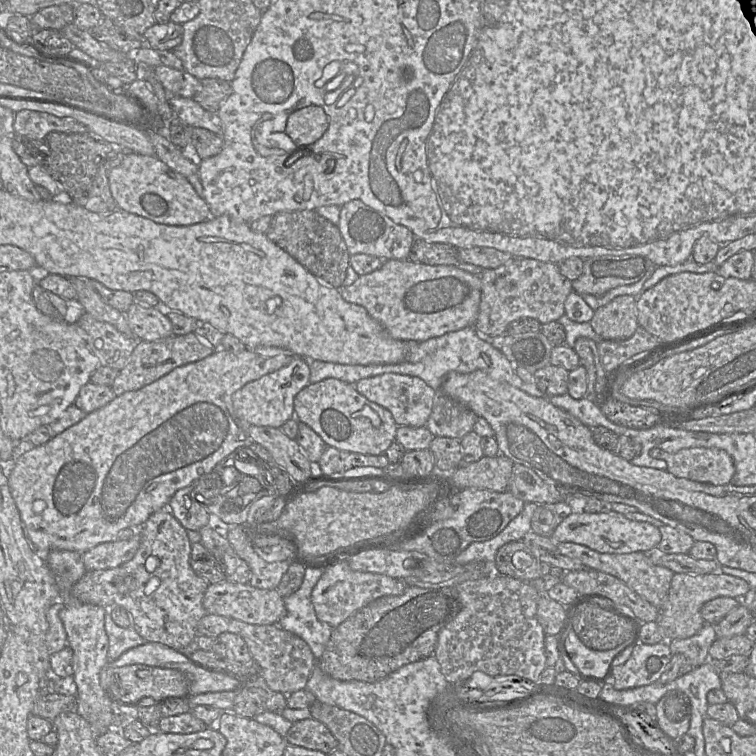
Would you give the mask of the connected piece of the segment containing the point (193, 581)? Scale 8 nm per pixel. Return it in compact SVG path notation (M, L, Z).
M169 509L151 514L138 531L140 545L130 561L115 568L86 572L73 585L70 596L81 603L106 609L119 605L127 610L132 627L146 642L183 649L196 638L198 622L207 614L203 597L209 583L192 569L187 530Z

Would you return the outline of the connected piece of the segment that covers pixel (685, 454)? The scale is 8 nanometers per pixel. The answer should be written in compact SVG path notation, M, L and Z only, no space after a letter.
M684 448L674 454L661 450L660 459L666 461L666 471L672 475L701 483L725 485L735 474L732 457L718 448Z

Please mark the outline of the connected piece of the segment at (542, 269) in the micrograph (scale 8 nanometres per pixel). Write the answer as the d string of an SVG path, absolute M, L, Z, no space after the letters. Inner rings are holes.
M512 258L502 266L483 270L480 278L481 301L474 328L484 337L497 337L506 334L510 323L520 318L533 318L541 324L557 321L565 314L565 300L573 291L572 282L560 273L557 264L530 258Z

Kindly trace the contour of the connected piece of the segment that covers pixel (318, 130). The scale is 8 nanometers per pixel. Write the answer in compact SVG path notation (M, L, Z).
M316 105L292 112L286 123L285 133L298 148L305 148L318 141L328 129L328 115Z

